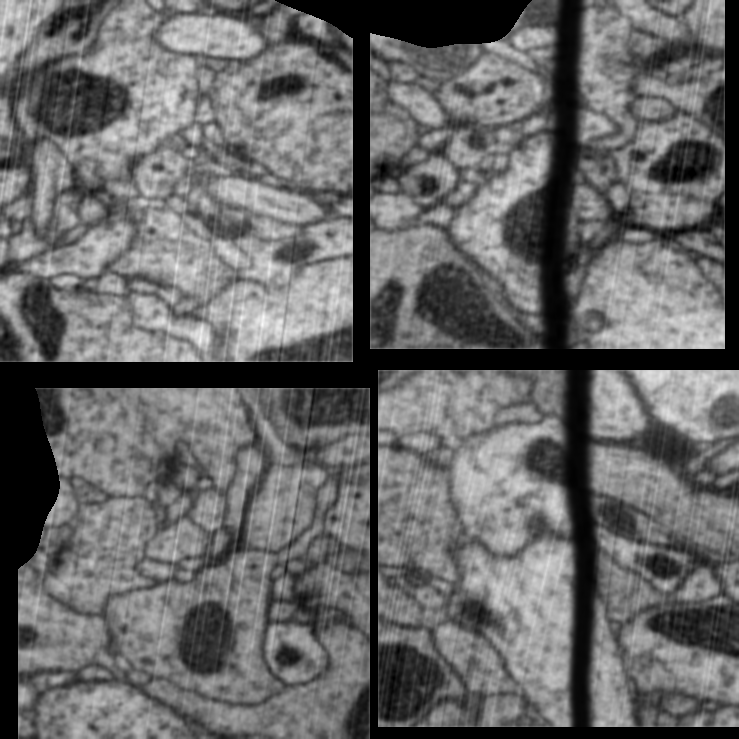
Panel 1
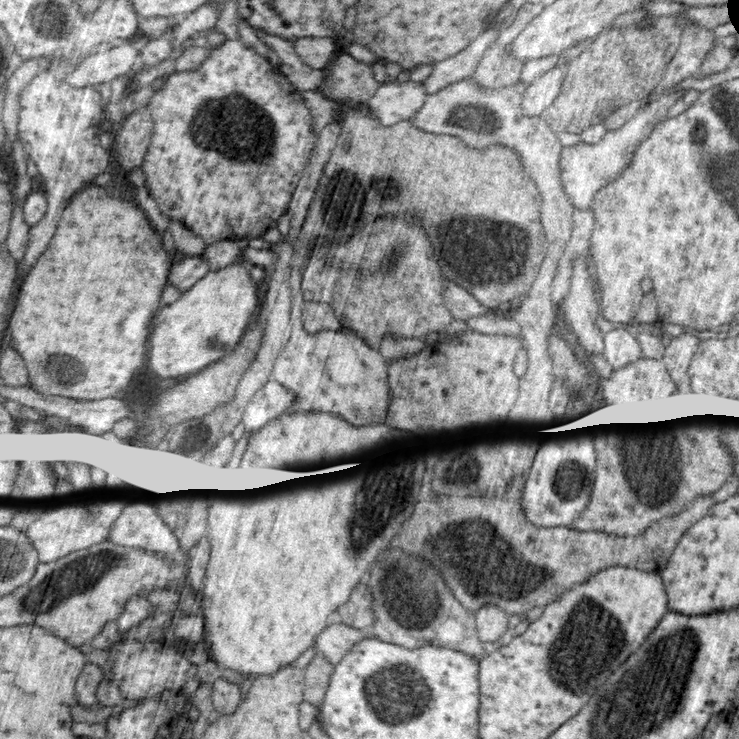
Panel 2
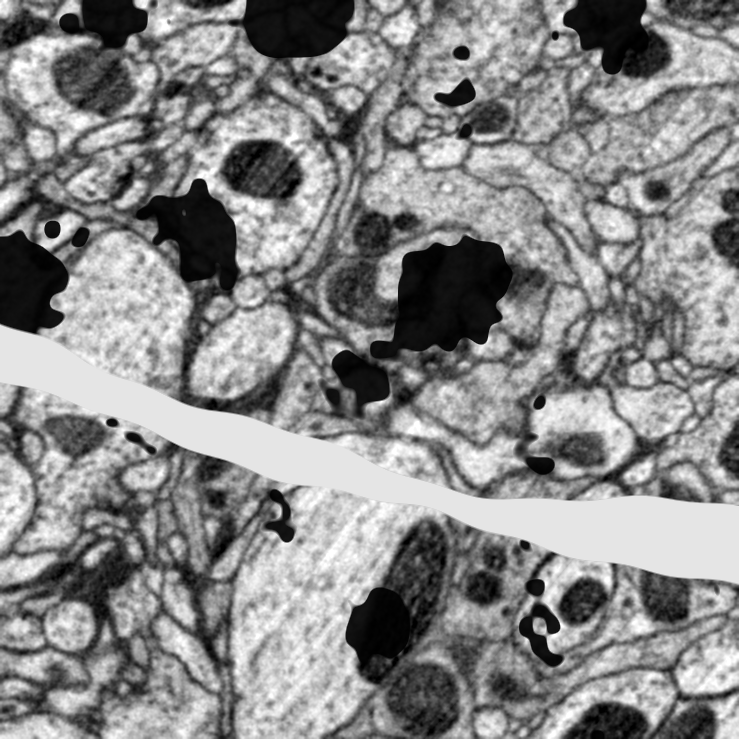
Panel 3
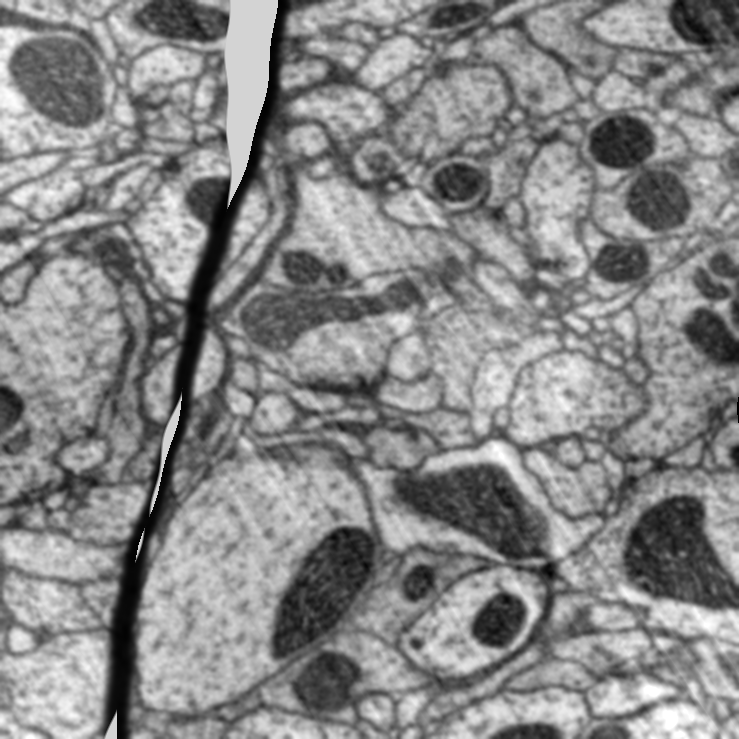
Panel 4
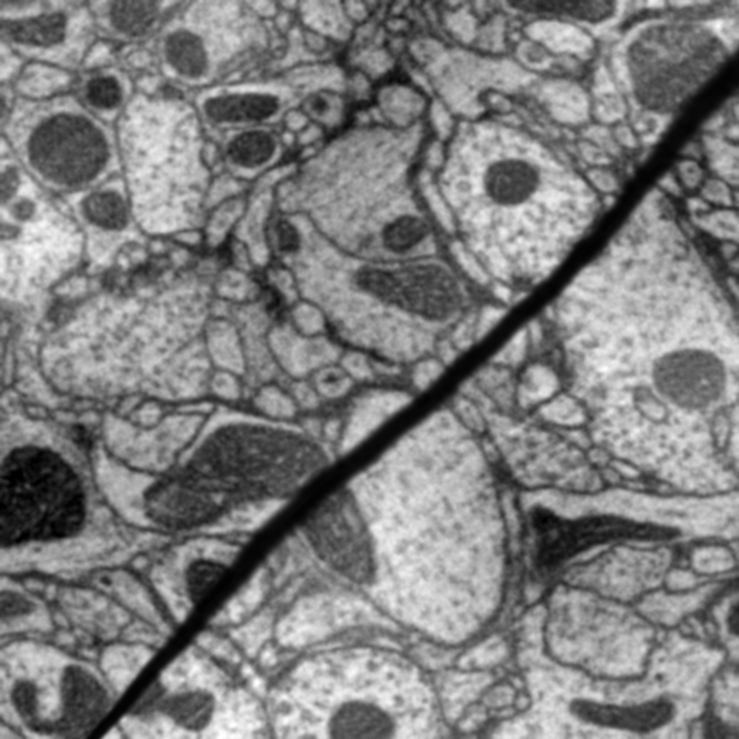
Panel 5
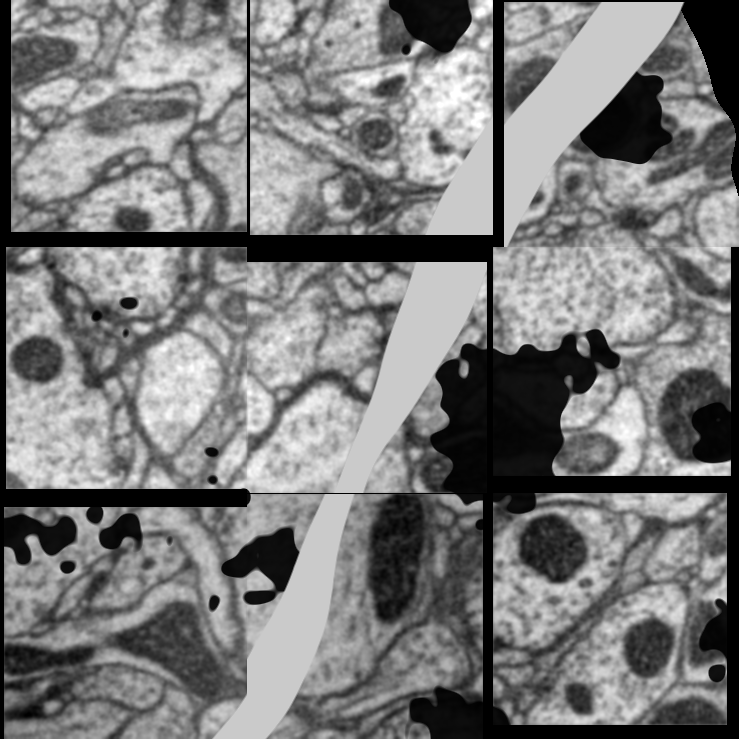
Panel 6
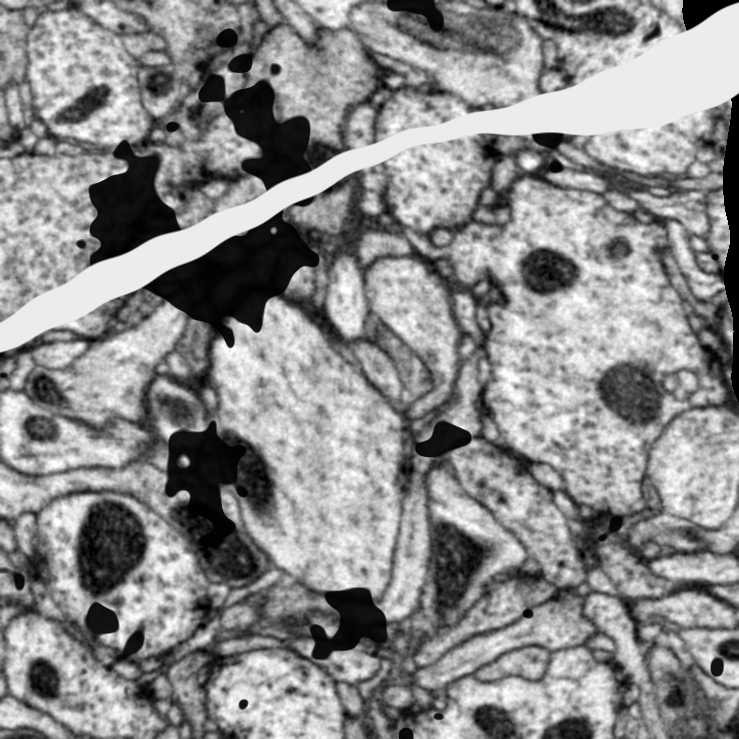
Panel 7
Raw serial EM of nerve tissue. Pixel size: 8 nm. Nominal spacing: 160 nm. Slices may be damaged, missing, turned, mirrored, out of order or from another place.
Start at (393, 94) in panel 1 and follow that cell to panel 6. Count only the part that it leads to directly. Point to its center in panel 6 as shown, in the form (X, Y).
(277, 17)

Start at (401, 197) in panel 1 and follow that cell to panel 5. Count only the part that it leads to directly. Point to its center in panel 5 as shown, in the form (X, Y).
(251, 229)

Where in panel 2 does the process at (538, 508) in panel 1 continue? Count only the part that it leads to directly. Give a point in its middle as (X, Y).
(342, 372)

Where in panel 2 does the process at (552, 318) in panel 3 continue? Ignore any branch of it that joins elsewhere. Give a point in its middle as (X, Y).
(455, 397)

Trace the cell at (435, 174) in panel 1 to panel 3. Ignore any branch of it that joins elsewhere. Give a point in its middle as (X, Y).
(401, 126)

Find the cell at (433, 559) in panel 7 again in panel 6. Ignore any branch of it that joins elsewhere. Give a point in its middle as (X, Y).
(166, 633)

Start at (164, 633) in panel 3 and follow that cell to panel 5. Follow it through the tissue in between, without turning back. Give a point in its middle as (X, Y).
(492, 651)

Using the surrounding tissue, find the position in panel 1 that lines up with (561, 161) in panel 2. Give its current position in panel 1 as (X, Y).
(210, 303)

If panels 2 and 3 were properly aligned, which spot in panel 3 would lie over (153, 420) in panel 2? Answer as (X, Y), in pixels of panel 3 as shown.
(169, 493)

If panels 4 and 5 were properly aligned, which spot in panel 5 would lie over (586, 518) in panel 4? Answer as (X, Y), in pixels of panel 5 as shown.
(122, 477)

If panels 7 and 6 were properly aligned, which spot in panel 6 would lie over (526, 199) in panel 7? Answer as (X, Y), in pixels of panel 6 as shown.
(37, 288)

